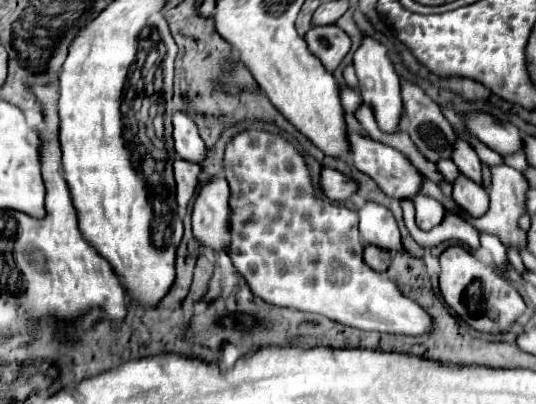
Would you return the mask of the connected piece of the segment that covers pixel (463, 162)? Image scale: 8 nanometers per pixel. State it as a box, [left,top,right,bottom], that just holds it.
[451,139,481,183]

